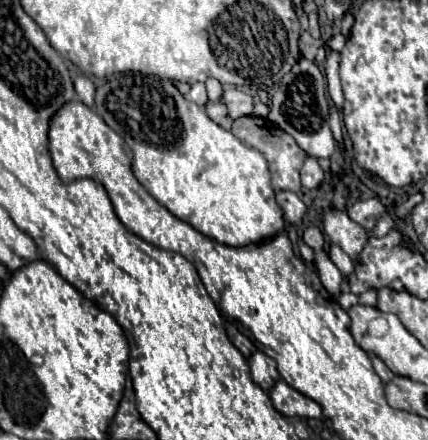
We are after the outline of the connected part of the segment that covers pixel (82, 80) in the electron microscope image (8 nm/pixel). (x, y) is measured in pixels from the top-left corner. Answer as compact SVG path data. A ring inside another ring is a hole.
M77 76L75 78L75 92L77 92L79 102L83 102L89 108L95 106L95 84L89 76Z

